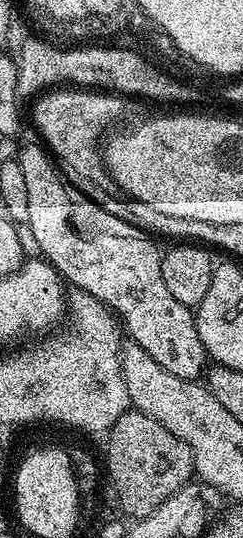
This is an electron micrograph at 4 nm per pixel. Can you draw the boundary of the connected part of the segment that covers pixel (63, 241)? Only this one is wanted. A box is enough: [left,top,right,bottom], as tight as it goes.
[16,144,208,381]

